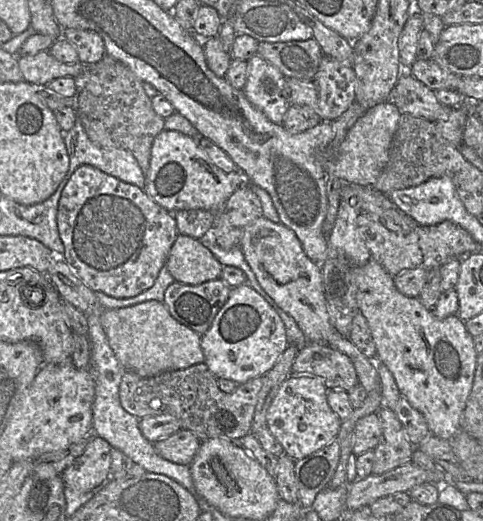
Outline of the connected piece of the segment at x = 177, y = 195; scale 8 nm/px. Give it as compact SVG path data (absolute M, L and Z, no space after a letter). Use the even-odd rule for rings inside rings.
M164 129L152 144L144 190L170 213L189 209L206 209L216 213L210 236L221 248L229 250L240 246L243 229L229 222L223 208L234 191L246 181L246 175L240 170L224 172L217 167L198 144L198 137Z

